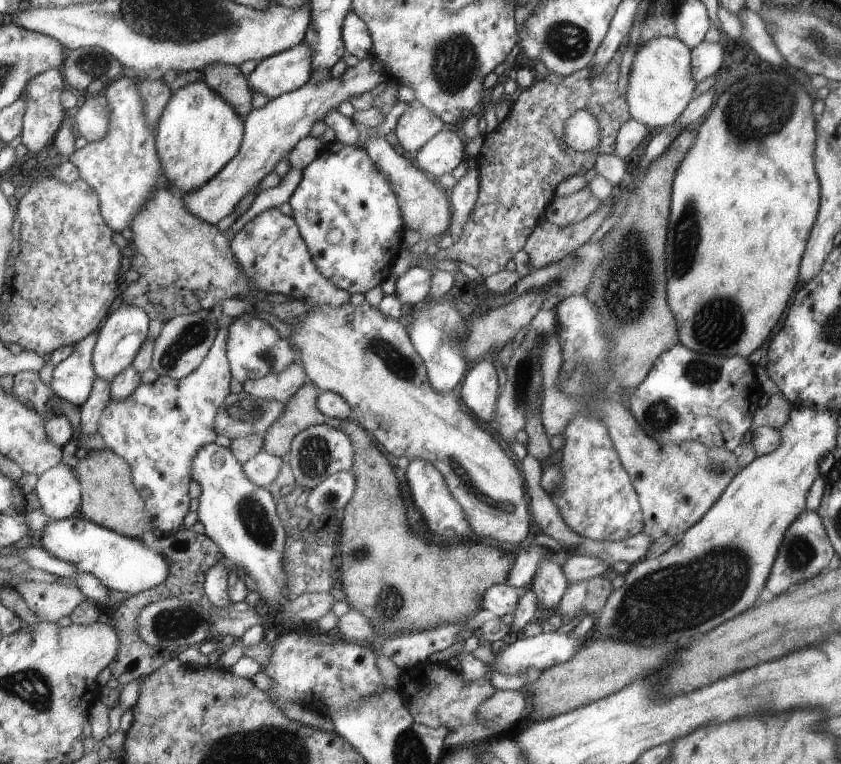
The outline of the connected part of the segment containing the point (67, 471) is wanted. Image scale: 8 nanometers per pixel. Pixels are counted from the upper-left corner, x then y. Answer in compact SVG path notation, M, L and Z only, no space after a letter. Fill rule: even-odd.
M68 464L46 471L39 480L37 495L45 514L55 520L80 514L85 502L85 489L76 469Z

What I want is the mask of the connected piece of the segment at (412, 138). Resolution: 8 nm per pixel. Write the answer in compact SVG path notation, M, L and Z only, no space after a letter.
M415 104L400 116L395 132L400 146L413 157L433 136L442 132L442 128L444 124L437 113Z

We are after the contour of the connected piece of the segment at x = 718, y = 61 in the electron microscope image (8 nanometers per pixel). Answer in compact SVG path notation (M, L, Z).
M702 41L692 49L692 71L694 80L699 83L716 74L722 66L722 59L727 49L722 42L709 43Z

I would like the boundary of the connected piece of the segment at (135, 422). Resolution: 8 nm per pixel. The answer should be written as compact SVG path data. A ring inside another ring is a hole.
M221 326L200 366L188 376L181 379L158 377L151 384L141 383L128 398L112 399L101 418L100 434L102 434L108 449L118 453L132 466L133 483L145 500L148 512L154 520L154 526L163 534L170 534L183 526L185 516L189 514L188 495L189 484L192 480L191 462L194 455L205 444L215 442L215 420L218 410L224 406L225 398L230 393L230 382L233 373L226 360L226 347L229 332L228 327Z

